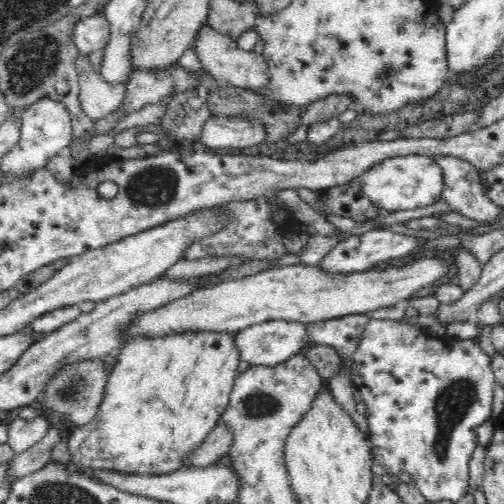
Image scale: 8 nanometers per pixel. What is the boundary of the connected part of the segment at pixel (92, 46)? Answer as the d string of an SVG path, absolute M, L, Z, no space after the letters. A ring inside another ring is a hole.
M90 15L78 20L72 30L72 36L79 54L90 54L102 50L110 38L110 21L103 15Z

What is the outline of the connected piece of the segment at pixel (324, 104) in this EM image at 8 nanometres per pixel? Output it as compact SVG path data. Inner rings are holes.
M342 95L328 96L326 99L311 103L308 110L302 114L300 125L308 128L318 122L322 123L326 120L337 118L344 111L354 108L354 99Z

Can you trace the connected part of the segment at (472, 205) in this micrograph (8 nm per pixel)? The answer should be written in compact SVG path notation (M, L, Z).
M432 156L434 163L442 169L442 198L454 212L473 221L496 219L501 208L486 195L480 174L466 160L452 156Z

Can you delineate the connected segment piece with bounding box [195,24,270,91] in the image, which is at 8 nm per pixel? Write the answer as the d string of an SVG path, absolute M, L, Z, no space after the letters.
M204 24L197 32L195 51L200 64L214 79L252 91L264 90L270 82L267 64L261 54L258 54L255 50L244 51L240 49L235 39L232 39L228 34L218 32L209 24Z

